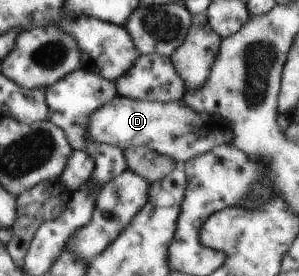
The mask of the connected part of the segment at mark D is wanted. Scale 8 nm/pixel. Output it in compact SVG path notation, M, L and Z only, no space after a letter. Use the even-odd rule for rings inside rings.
M117 96L91 114L87 135L91 141L116 145L122 150L145 146L184 164L222 144L230 145L235 134L228 120L196 112L182 100L161 103Z

